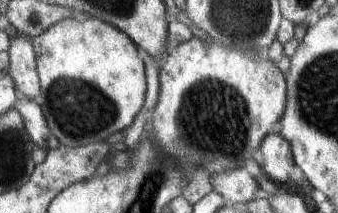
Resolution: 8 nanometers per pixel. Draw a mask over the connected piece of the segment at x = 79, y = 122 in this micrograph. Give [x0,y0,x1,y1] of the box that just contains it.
[31,16,147,149]

